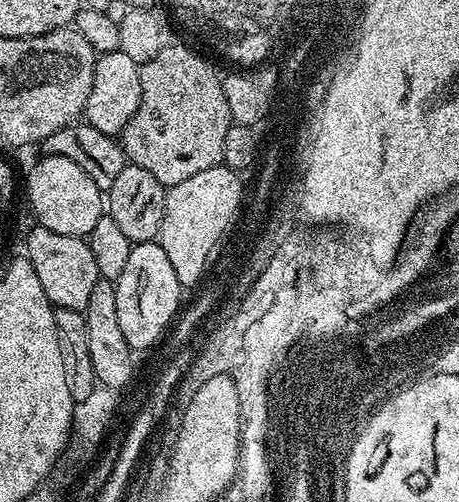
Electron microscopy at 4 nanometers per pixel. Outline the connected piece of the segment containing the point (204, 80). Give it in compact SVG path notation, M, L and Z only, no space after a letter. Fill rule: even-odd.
M167 44L159 52L159 56L155 56L151 60L147 60L141 66L141 99L139 100L139 108L135 112L135 116L131 116L131 120L127 120L127 124L121 129L119 141L121 149L125 151L126 159L132 165L139 168L147 168L147 172L151 172L151 176L155 176L155 180L159 180L159 184L163 184L166 188L175 184L183 184L183 180L187 180L190 176L195 176L195 172L207 172L207 168L215 168L223 163L223 139L227 136L227 128L234 125L233 113L231 108L227 108L227 96L223 92L223 78L219 73L209 67L209 62L205 58L200 58L193 50L188 50L185 46L173 46Z

